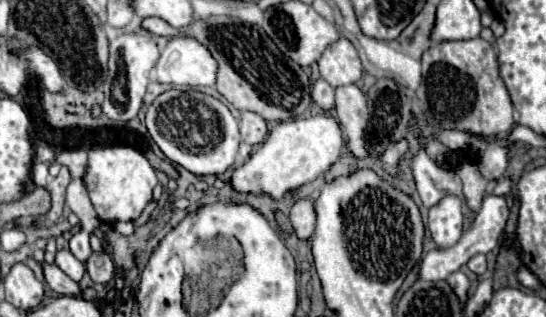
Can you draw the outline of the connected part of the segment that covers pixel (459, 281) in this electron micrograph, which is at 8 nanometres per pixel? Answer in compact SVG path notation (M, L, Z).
M454 271L452 275L448 275L446 283L456 291L456 295L460 297L460 301L466 301L466 295L468 295L468 277L462 273L462 271Z

